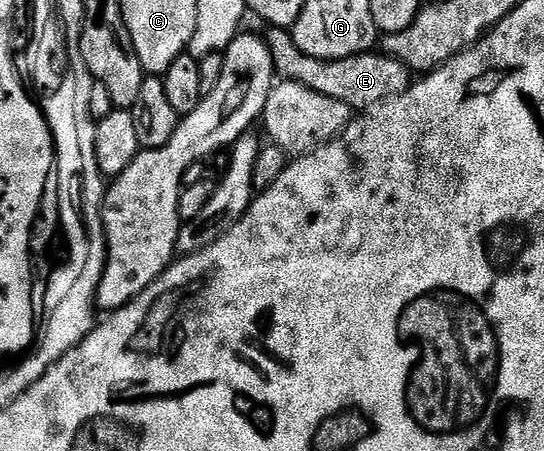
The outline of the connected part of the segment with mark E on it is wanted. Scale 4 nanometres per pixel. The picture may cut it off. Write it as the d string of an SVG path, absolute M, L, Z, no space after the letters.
M272 28L267 32L269 34L266 34L266 41L272 57L272 69L283 81L297 82L314 92L322 92L322 96L338 100L354 112L367 112L375 106L402 96L402 92L406 92L414 81L413 71L400 59L383 52L355 54L337 62L327 62L321 58L306 56L306 52L298 48L287 29Z

